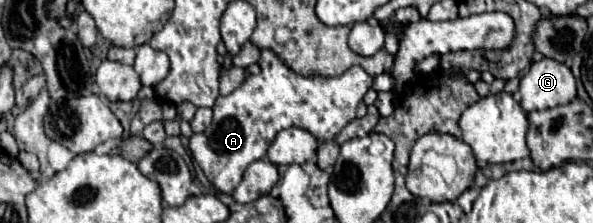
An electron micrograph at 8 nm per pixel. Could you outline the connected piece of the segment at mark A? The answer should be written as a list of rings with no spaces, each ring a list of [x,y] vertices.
[[[262,50],[258,64],[260,64],[260,74],[248,76],[232,94],[220,96],[214,104],[212,124],[202,134],[194,134],[190,138],[190,150],[192,150],[194,160],[198,162],[198,166],[206,174],[206,178],[212,182],[212,186],[224,194],[234,192],[234,188],[240,184],[240,180],[244,176],[244,170],[252,162],[262,160],[266,156],[266,150],[272,144],[274,136],[284,128],[292,128],[292,126],[302,128],[302,130],[310,132],[318,140],[318,144],[334,140],[336,134],[348,122],[352,122],[356,118],[356,106],[364,98],[364,94],[368,92],[368,88],[372,84],[372,76],[368,76],[360,66],[352,66],[342,76],[332,76],[332,78],[300,76],[294,70],[290,70],[272,50]]]

